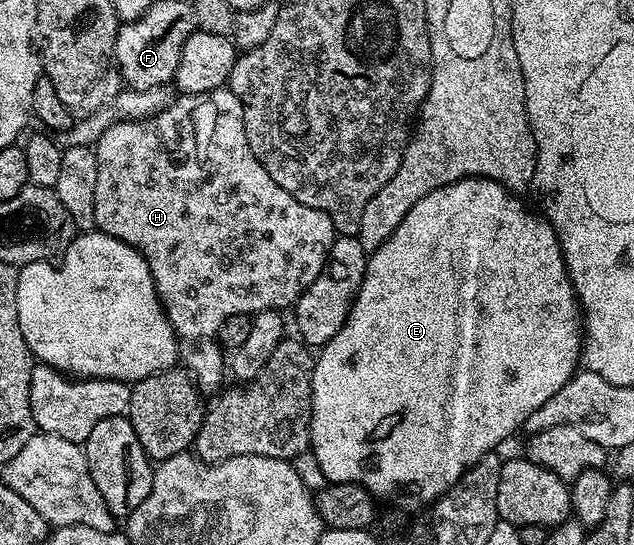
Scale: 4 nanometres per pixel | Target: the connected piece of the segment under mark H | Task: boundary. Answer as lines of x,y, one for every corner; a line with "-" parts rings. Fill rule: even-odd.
224,86
196,96
180,95
172,99
166,108
162,108
155,116
146,116
144,120
119,120
93,146
97,158
97,186
94,195
94,227
113,238
121,238
129,246
133,246
149,262
149,270
153,274
155,289
159,301
163,304
163,312
173,326
176,336
183,342
203,342
214,337
221,330
221,322
225,318
233,318
233,314
251,316
270,308
287,310
298,300
299,295
309,287
321,274
331,247
335,244
337,233
329,214
316,208
305,206
293,198
257,162
253,150
249,150
249,138
245,138
243,125
243,107
241,102
231,93
230,87

